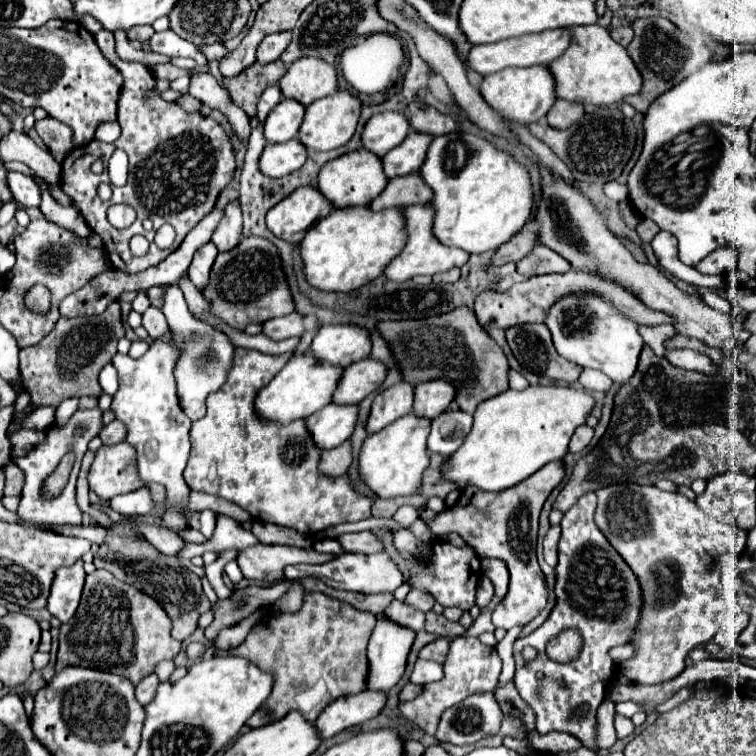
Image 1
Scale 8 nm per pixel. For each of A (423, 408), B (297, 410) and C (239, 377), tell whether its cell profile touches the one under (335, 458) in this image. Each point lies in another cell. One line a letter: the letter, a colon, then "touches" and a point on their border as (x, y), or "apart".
A: apart
B: apart
C: touches (322, 474)

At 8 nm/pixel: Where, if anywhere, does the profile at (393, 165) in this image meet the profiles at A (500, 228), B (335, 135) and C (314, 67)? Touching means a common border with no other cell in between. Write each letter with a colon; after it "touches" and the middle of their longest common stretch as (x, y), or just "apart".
A: touches (425, 155)
B: apart
C: apart

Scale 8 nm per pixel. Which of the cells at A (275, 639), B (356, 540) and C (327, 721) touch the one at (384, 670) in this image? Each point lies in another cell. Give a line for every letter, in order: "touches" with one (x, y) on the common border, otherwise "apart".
A: touches (366, 654)
B: apart
C: touches (375, 690)

